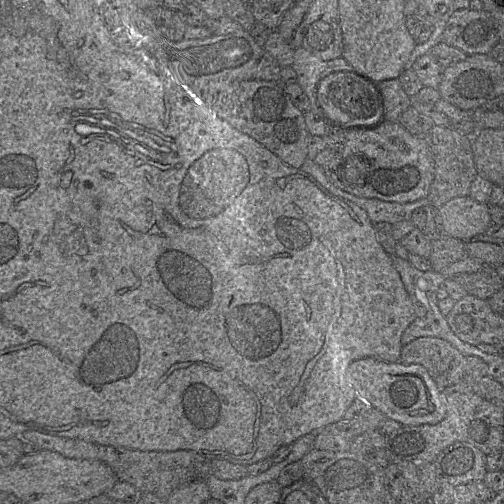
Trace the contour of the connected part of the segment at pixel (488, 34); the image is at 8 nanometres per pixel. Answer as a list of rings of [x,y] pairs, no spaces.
[[[465,8],[451,14],[442,41],[466,55],[489,54],[499,37],[490,12]]]

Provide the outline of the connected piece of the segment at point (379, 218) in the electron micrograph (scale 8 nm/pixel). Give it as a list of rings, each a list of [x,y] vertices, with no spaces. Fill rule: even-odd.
[[[345,192],[344,200],[349,200],[366,211],[372,224],[388,223],[409,220],[411,214],[417,208],[428,205],[426,198],[410,203],[385,202],[378,199],[358,198]]]

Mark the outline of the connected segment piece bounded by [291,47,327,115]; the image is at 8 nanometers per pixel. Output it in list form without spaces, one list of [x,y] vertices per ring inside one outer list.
[[[299,47],[293,52],[293,63],[291,67],[296,73],[296,83],[299,84],[302,91],[308,97],[310,111],[315,115],[315,92],[317,82],[326,69],[326,62],[310,54],[304,48]]]

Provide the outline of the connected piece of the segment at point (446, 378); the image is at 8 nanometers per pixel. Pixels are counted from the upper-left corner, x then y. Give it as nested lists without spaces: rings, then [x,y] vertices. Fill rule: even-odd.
[[[420,337],[404,345],[398,362],[424,367],[438,388],[464,378],[464,356],[450,343],[436,337]]]

